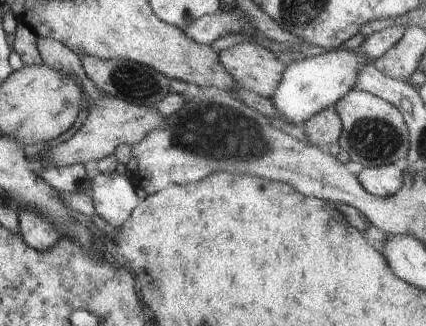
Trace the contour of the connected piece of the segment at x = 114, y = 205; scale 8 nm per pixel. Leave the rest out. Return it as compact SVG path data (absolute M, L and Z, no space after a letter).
M99 173L93 177L89 196L94 200L96 213L102 216L109 224L109 227L119 229L122 224L131 216L133 210L140 201L135 193L136 187L132 184L130 175L119 175L116 173Z

